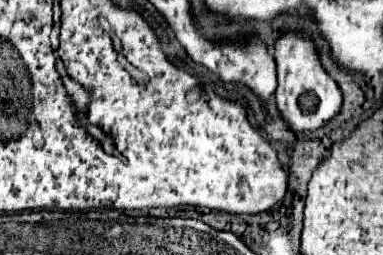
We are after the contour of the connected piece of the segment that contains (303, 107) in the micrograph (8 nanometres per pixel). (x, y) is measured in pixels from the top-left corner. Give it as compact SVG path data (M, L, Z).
M300 31L282 33L274 43L274 59L276 59L276 73L278 73L276 103L282 117L290 123L292 131L318 129L340 111L342 93L336 81L320 65L316 45L310 37L306 37Z

